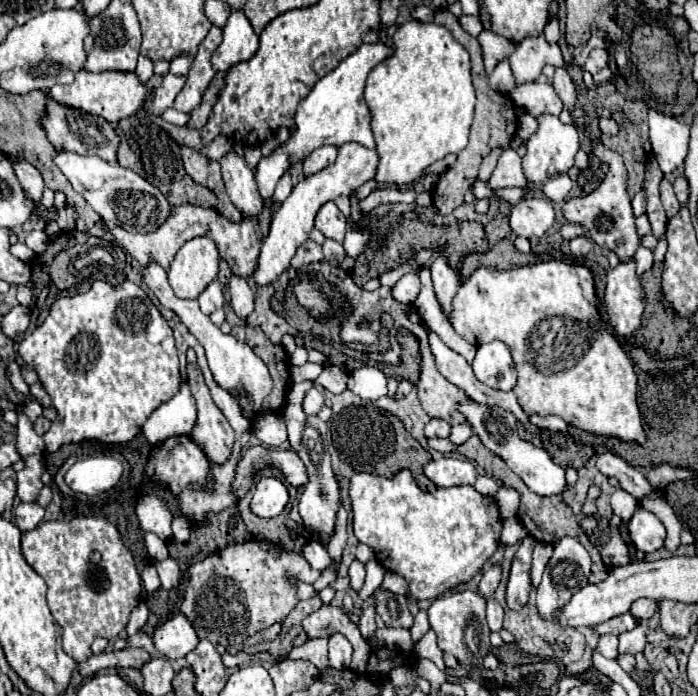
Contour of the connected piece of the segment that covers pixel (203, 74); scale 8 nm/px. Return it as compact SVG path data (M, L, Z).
M205 38L199 44L199 52L189 68L185 86L175 98L175 108L179 112L189 112L191 108L195 108L195 104L199 104L203 92L207 90L207 84L215 76L211 68L211 54L217 50L219 44L221 44L221 38Z

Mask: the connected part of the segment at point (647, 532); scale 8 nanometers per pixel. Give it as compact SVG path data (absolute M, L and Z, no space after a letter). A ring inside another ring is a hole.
M641 506L629 520L627 528L629 528L631 542L637 546L637 550L655 552L665 544L665 526L655 514L643 510Z

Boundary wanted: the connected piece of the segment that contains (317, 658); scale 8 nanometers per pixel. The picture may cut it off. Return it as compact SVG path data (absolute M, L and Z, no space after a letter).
M327 638L319 640L307 640L305 644L291 650L291 660L309 660L319 670L327 668Z

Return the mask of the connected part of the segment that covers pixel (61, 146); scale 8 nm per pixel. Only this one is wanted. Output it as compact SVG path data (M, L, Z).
M53 100L47 102L45 116L43 116L43 128L47 132L47 138L57 150L75 152L79 156L99 156L105 162L117 162L117 148L119 148L119 136L115 132L115 126L99 116L57 104Z

